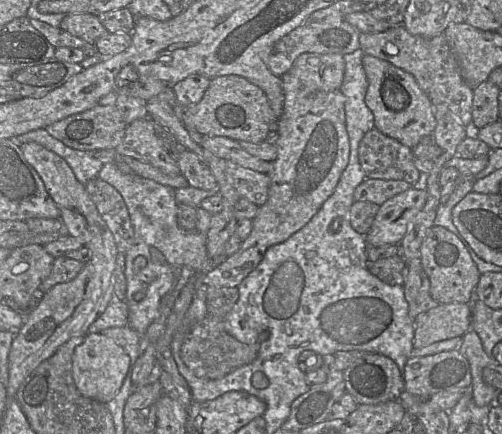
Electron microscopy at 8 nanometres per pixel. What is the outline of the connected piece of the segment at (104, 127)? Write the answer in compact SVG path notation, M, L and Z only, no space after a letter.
M98 103L93 108L73 114L59 120L45 129L65 145L82 151L97 152L104 149L116 149L125 137L127 124L116 105Z

